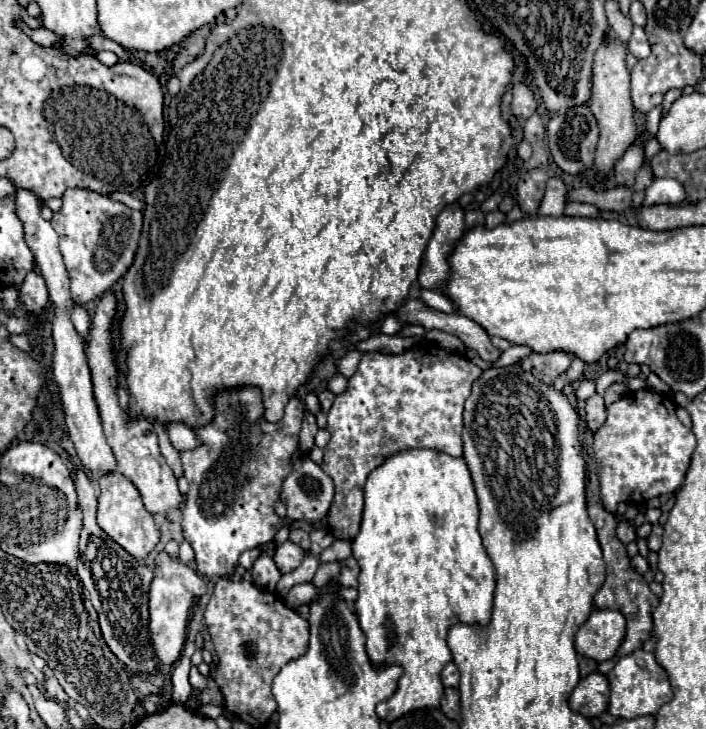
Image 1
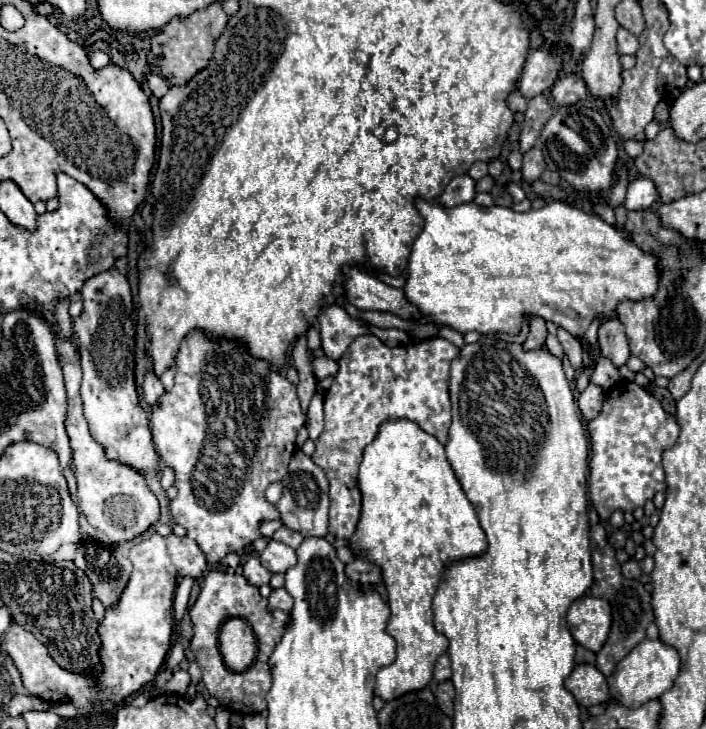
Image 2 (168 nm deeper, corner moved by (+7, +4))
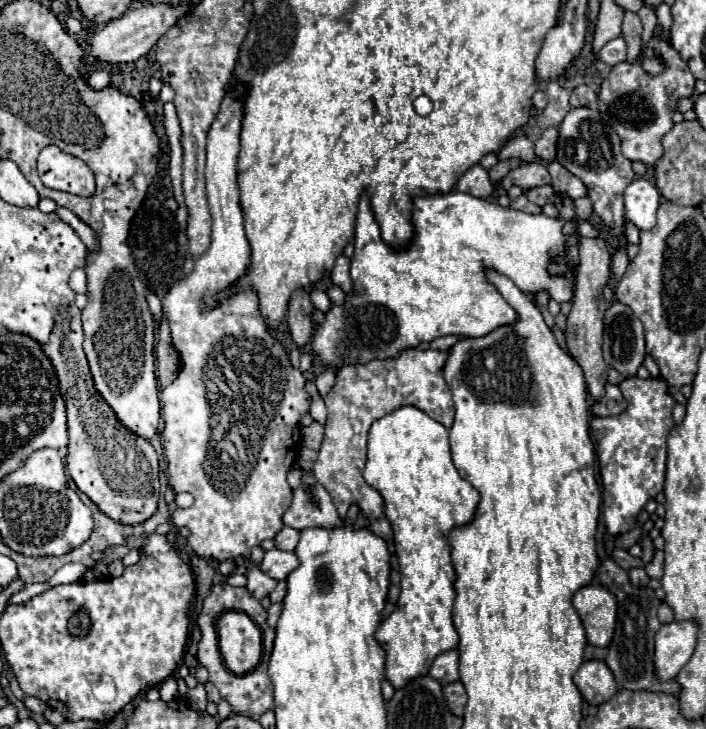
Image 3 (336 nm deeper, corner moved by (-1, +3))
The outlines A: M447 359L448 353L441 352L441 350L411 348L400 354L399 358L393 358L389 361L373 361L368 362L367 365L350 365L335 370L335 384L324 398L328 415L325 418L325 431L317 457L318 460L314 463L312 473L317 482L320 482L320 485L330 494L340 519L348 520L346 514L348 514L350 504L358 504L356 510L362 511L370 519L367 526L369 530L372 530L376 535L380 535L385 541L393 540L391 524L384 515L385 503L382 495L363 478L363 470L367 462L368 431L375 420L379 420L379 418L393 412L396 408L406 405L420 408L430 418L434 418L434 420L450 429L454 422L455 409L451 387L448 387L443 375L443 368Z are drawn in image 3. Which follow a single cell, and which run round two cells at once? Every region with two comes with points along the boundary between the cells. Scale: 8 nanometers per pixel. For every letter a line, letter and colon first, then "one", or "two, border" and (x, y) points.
A: one

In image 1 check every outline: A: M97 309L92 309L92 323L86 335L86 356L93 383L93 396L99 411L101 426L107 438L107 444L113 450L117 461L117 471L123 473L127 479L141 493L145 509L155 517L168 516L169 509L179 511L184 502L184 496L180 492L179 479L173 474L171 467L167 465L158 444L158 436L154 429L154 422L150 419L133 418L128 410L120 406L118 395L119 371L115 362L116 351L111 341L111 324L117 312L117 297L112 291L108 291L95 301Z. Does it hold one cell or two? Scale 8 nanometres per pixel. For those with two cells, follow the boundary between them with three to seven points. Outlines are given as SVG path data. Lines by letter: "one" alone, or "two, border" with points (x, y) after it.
A: one

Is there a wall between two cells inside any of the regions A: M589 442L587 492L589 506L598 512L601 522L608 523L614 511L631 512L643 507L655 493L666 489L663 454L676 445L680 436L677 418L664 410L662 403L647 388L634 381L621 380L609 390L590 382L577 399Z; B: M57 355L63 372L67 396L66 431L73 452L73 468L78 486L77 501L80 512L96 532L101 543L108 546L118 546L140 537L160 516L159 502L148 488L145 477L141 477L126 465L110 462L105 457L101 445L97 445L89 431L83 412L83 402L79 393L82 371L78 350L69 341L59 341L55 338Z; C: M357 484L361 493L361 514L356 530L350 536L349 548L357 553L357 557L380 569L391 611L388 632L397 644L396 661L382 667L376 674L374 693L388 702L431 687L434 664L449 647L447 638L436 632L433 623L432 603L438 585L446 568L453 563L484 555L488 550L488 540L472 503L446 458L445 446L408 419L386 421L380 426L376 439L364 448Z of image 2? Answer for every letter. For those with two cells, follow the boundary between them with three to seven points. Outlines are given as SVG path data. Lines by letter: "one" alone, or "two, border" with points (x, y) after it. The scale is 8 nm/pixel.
A: two, border (606, 391), (599, 413), (585, 423)
B: one
C: one

